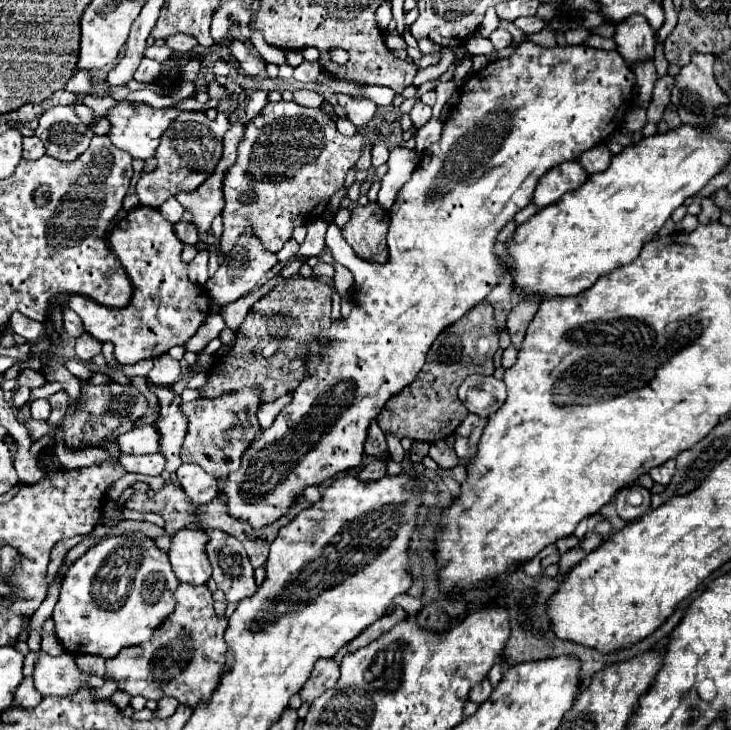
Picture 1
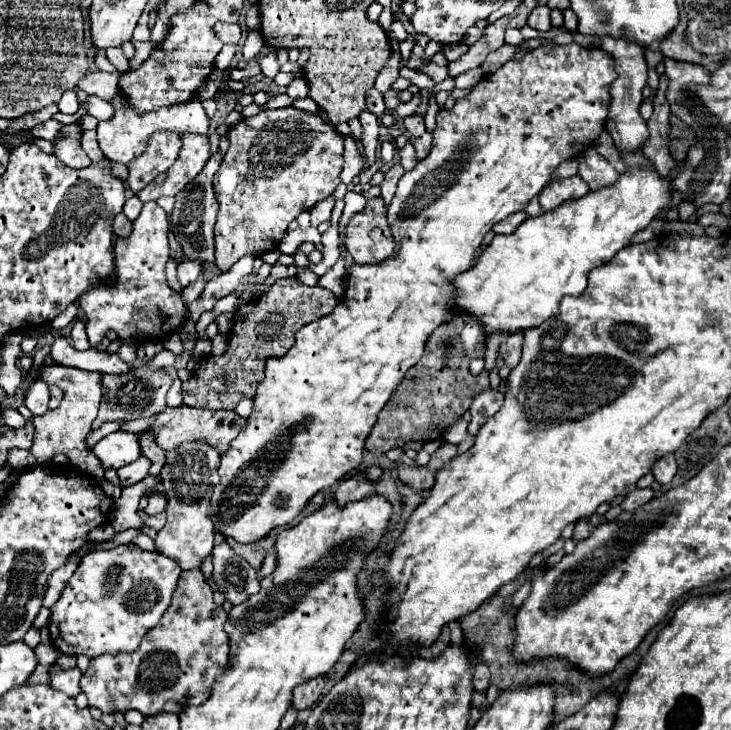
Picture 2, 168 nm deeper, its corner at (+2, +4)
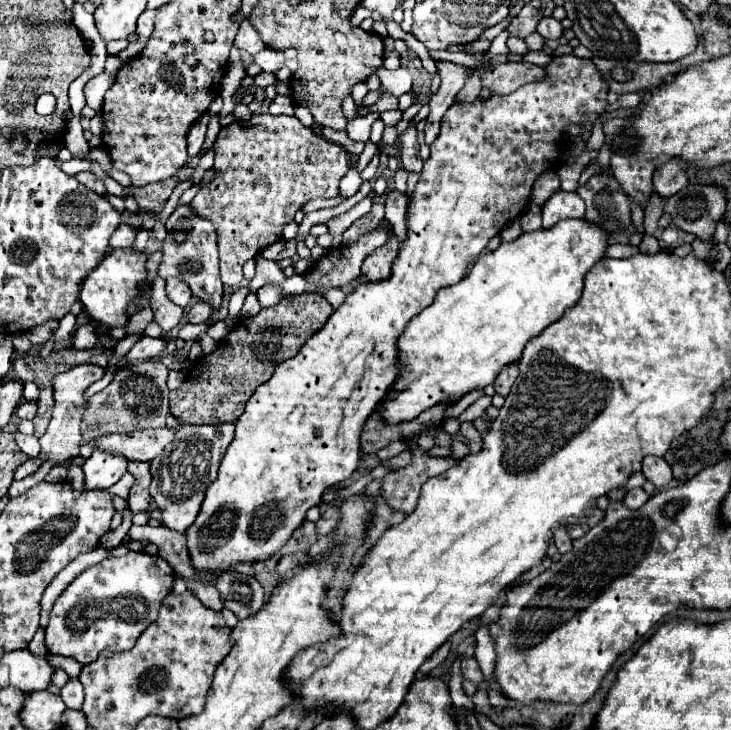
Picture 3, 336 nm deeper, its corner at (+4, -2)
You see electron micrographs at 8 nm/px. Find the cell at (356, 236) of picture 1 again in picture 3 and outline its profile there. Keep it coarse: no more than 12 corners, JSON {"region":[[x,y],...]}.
{"region":[[387,219],[387,243],[365,257],[361,273],[369,281],[387,279],[399,239]]}

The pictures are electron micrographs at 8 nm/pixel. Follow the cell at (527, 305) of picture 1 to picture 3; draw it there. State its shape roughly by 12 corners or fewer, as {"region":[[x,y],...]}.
{"region":[[517,363],[499,371],[495,391],[505,397],[517,379]]}

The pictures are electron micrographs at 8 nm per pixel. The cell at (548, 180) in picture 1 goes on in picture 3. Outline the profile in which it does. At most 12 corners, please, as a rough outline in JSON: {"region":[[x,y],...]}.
{"region":[[559,189],[543,205],[543,227],[585,215],[575,191]]}

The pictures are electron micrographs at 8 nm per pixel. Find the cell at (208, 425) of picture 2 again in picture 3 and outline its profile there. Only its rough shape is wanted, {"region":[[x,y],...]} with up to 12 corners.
{"region":[[137,429],[105,435],[97,449],[129,461],[153,461],[175,439],[175,429]]}

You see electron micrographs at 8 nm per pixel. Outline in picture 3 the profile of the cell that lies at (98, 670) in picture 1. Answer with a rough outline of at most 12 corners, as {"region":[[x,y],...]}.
{"region":[[47,655],[55,667],[63,667],[71,677],[77,677],[81,665],[75,659]]}

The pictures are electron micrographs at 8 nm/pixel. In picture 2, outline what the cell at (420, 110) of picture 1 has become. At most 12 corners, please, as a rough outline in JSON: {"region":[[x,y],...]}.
{"region":[[419,115],[403,119],[411,139],[425,133],[425,123]]}

